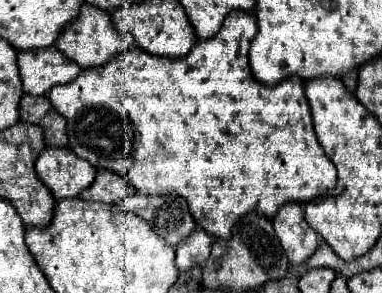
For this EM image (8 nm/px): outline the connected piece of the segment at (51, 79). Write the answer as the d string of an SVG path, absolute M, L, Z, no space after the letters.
M57 47L19 51L17 63L23 91L29 95L45 95L53 85L69 83L81 71L81 67Z

